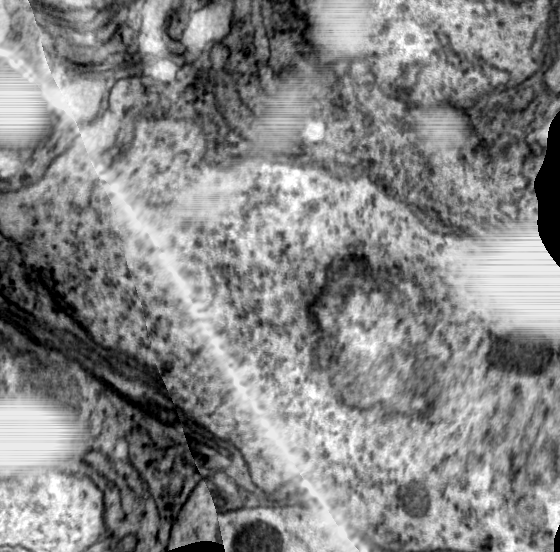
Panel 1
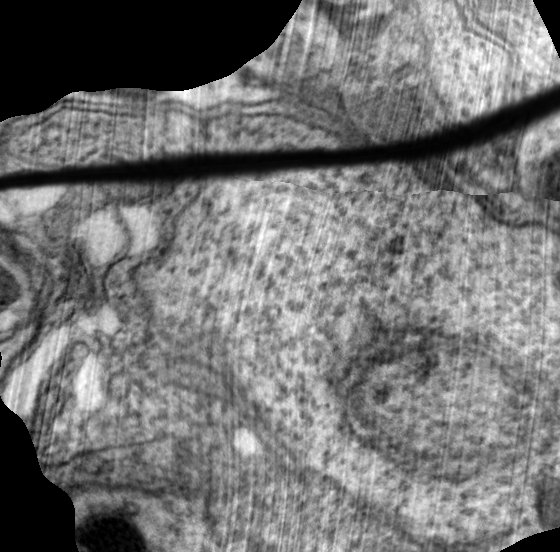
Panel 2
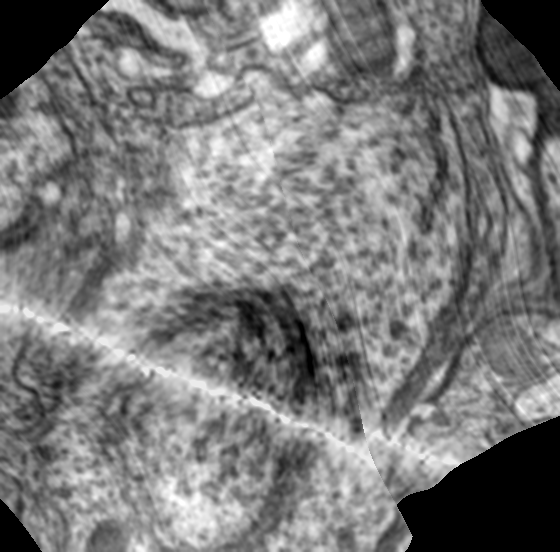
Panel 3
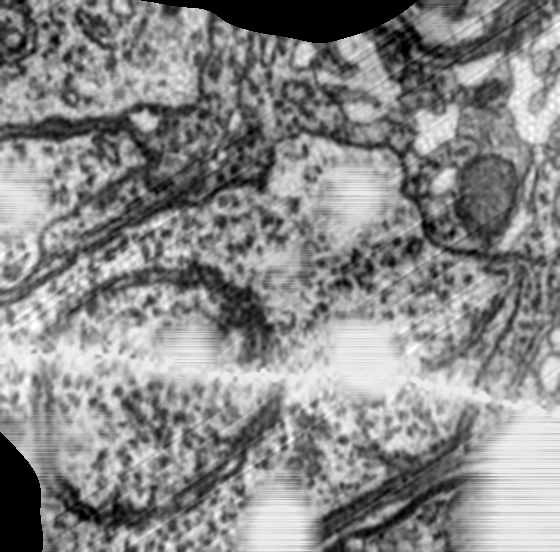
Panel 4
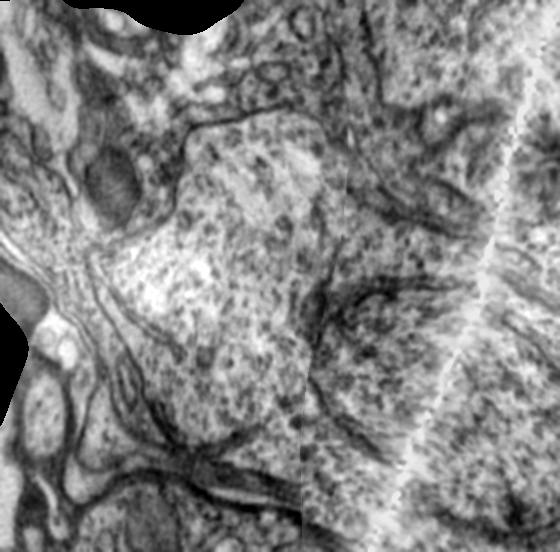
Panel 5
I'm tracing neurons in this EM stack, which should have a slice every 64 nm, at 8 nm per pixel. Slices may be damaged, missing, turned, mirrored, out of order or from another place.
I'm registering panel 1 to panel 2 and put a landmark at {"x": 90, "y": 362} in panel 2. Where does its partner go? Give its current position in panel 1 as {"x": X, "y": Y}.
{"x": 189, "y": 36}

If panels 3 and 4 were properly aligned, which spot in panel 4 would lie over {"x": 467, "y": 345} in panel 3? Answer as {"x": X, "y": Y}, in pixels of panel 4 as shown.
{"x": 437, "y": 489}

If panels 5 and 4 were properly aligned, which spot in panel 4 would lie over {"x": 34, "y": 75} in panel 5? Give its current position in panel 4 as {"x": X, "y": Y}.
{"x": 557, "y": 77}

